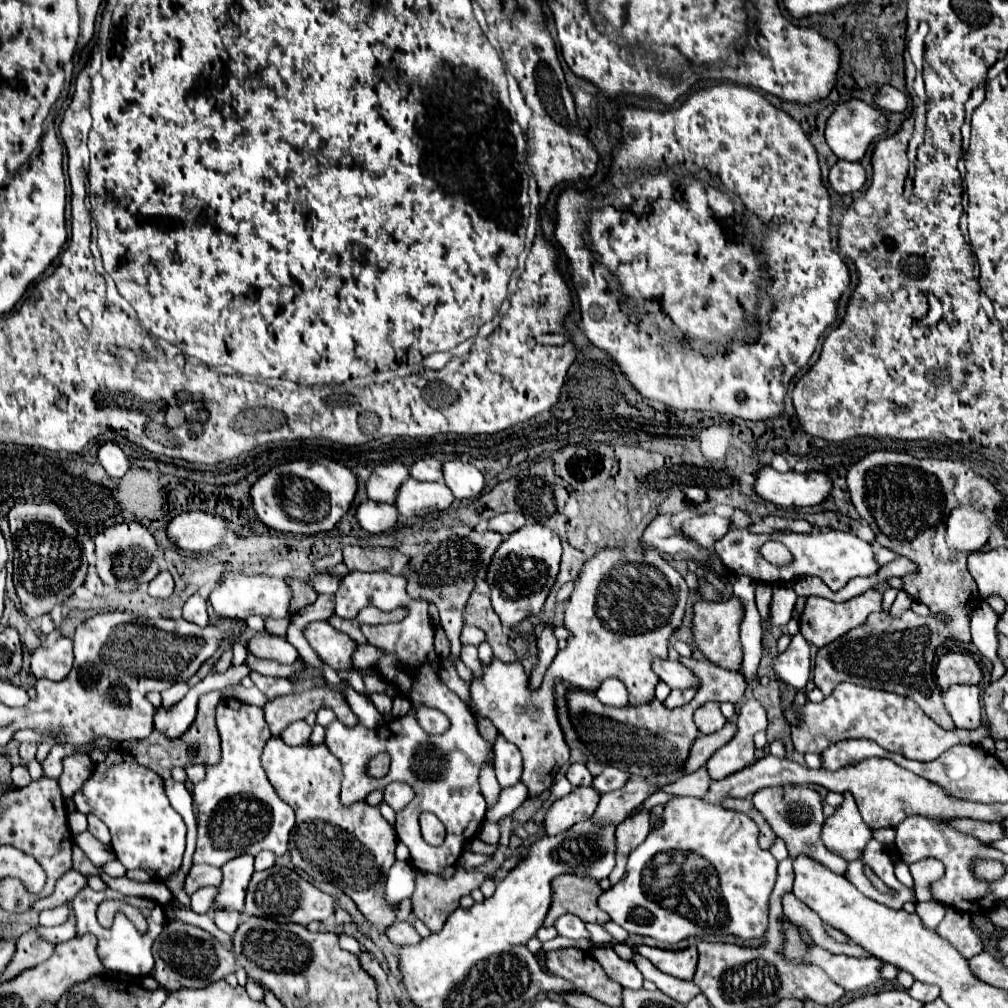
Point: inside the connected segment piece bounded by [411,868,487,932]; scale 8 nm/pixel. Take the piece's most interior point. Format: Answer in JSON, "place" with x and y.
{"place":[435,898]}

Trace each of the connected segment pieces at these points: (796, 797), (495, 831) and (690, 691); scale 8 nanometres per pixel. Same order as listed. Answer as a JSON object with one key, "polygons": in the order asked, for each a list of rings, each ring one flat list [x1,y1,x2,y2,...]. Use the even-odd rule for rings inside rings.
{"polygons":[[[775,786,775,788,763,788,753,794,755,808,765,816,765,820,771,824,773,832,785,842,789,850,789,858,795,860,795,856,811,856,811,860,827,866,831,872,839,874,839,856,833,852,827,852,827,848,821,842,821,828,823,828,823,804,821,796,811,788,797,788,797,786]],[[483,822,483,826,481,826,477,838,479,838,481,842,485,842,485,844,497,844,497,842,499,842,499,834,501,834,501,830,499,830,497,824]],[[687,688,687,690,673,690,669,696,667,696,667,700,663,702,667,708,677,708,677,706,683,706,683,704,687,704,693,696,695,696,695,692,697,692,697,688]]]}

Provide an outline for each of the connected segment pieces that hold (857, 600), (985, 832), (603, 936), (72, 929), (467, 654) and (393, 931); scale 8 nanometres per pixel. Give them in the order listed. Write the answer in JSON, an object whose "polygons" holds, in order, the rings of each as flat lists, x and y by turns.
{"polygons":[[[873,588,863,592,861,596,855,596,847,602,843,602,843,604,837,604,837,602,827,600,827,598,819,598,819,596,809,596,807,604,805,604,805,610,799,616,801,634,807,642,815,644,817,648,823,648,825,644,843,636,843,632,849,632,851,628,863,624,871,612,881,612,881,594]],[[957,818,953,822,953,828,965,834,971,834,983,842,995,842,1005,836,1001,824,991,824,991,822,981,822,981,820,971,820,971,818]],[[587,924,587,930,591,932,591,940,595,946,601,946,601,944,611,944,613,938,611,934,603,928,603,926,597,926,597,924]],[[70,911,69,918,65,924,46,928,37,926,37,931,45,940,53,943,64,942,76,936,76,920,72,911]],[[463,646,463,650,461,650,461,660,463,660,465,666,473,672,473,678,479,678,479,676,483,674,477,648,473,648,473,646]],[[395,922,391,924,391,928,385,930,387,938,397,944,397,946,405,946,405,944,417,944,421,940,421,936,417,934,417,930,413,928,413,924,409,922]]]}

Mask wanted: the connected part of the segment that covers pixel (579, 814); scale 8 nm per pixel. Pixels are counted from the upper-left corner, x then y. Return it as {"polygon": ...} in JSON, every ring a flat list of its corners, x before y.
{"polygon":[[575,788,565,798,557,800,545,816,545,832,559,834,577,822,589,820,599,804,599,792,589,788]]}

